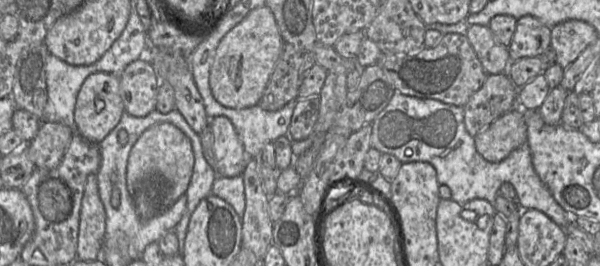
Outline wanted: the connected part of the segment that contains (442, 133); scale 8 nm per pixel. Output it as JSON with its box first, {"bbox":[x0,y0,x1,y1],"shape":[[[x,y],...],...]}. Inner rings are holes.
{"bbox":[371,90,573,228],"shape":[[[395,90],[388,105],[375,117],[371,125],[372,148],[382,154],[393,155],[402,164],[418,161],[431,164],[436,170],[439,185],[449,187],[451,199],[459,204],[483,199],[494,205],[500,186],[510,183],[517,193],[520,208],[539,210],[562,228],[573,223],[573,217],[556,202],[535,172],[527,142],[501,162],[486,161],[477,152],[474,138],[465,128],[463,106],[409,96]]]}

